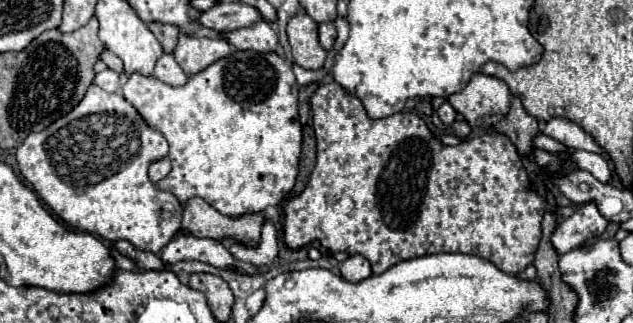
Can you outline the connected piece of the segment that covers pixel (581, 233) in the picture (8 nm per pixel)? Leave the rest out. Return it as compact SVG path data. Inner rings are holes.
M588 202L556 226L552 234L552 246L558 252L558 256L562 256L568 250L580 248L586 240L598 238L606 226L608 222L600 216L598 208L592 202Z

